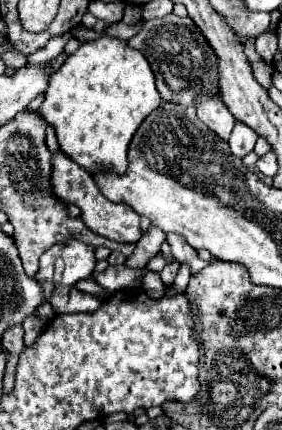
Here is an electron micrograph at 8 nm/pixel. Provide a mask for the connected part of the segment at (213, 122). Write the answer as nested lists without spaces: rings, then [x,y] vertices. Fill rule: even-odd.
[[[198,95],[198,99],[194,99],[194,107],[198,119],[204,125],[208,125],[222,139],[230,137],[236,119],[230,115],[230,111],[224,107],[220,99],[214,99],[214,95]]]

